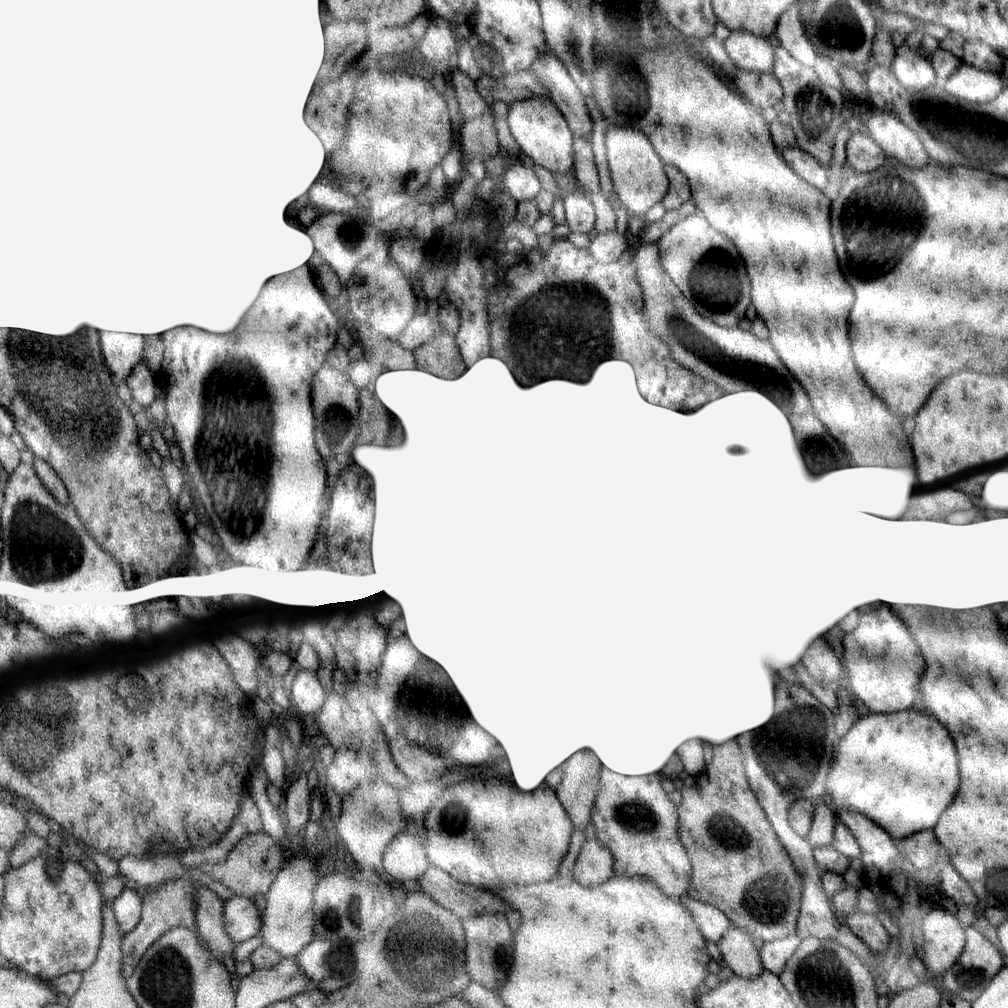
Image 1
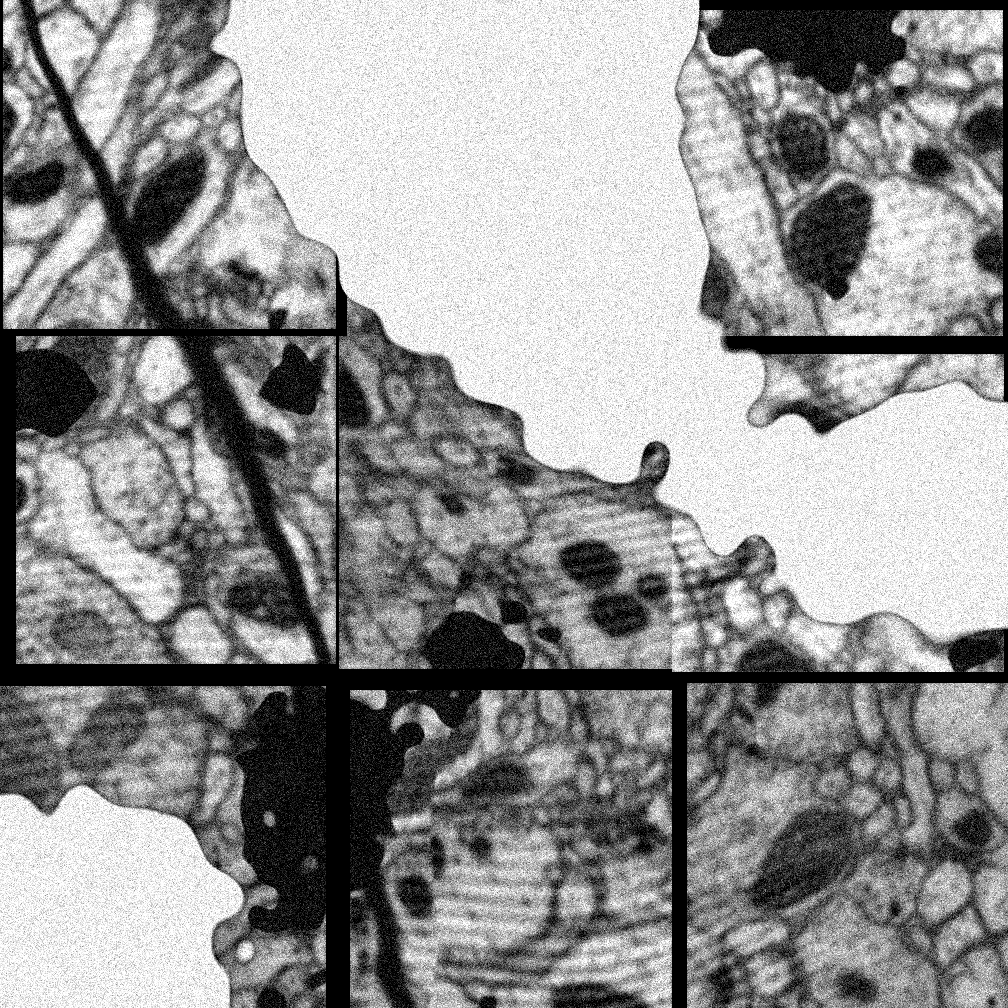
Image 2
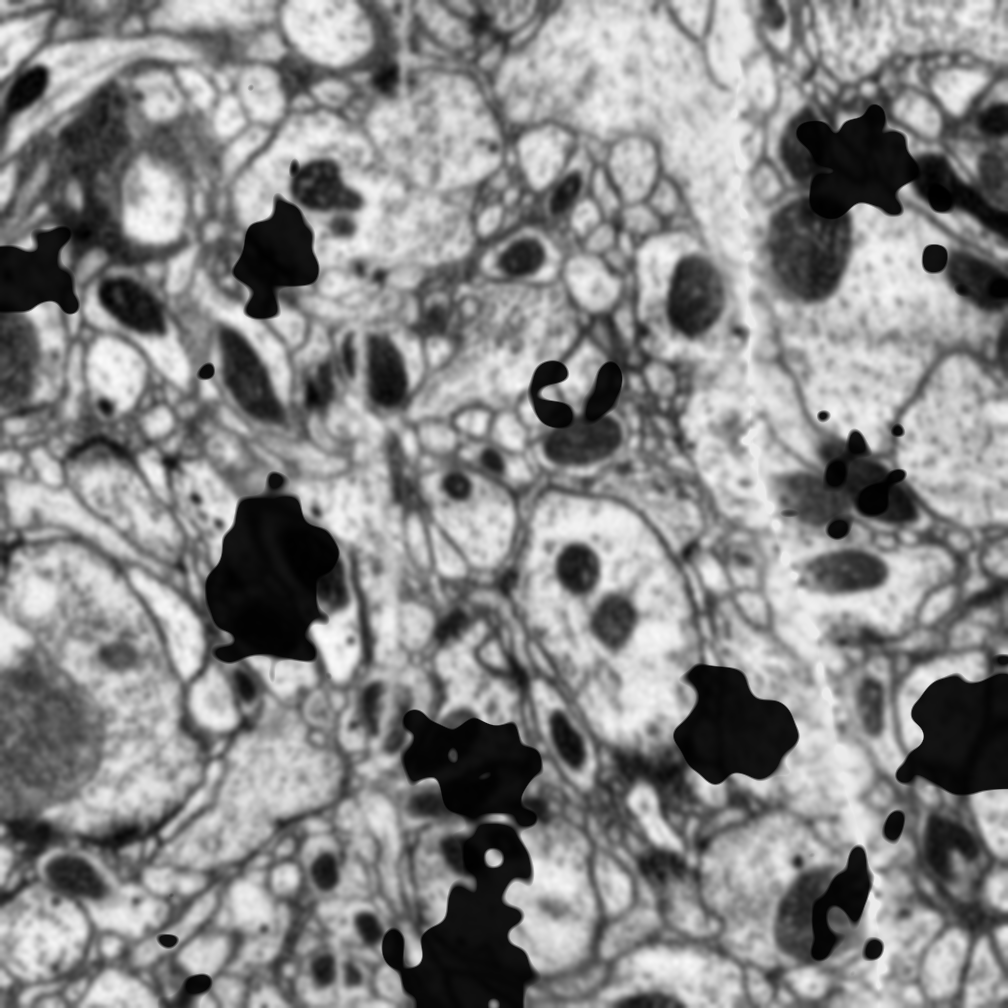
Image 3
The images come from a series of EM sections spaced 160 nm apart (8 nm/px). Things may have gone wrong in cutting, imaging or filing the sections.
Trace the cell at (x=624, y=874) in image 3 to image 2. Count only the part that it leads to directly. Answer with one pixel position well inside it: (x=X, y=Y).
(x=578, y=902)

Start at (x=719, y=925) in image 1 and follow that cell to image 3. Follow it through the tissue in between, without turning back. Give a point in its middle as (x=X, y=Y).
(x=810, y=982)

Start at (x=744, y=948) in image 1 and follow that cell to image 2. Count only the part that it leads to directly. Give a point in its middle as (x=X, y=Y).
(x=772, y=976)

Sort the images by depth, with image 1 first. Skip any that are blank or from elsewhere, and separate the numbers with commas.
1, 2, 3

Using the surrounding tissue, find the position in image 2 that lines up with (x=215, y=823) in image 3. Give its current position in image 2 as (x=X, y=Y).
(x=213, y=839)

